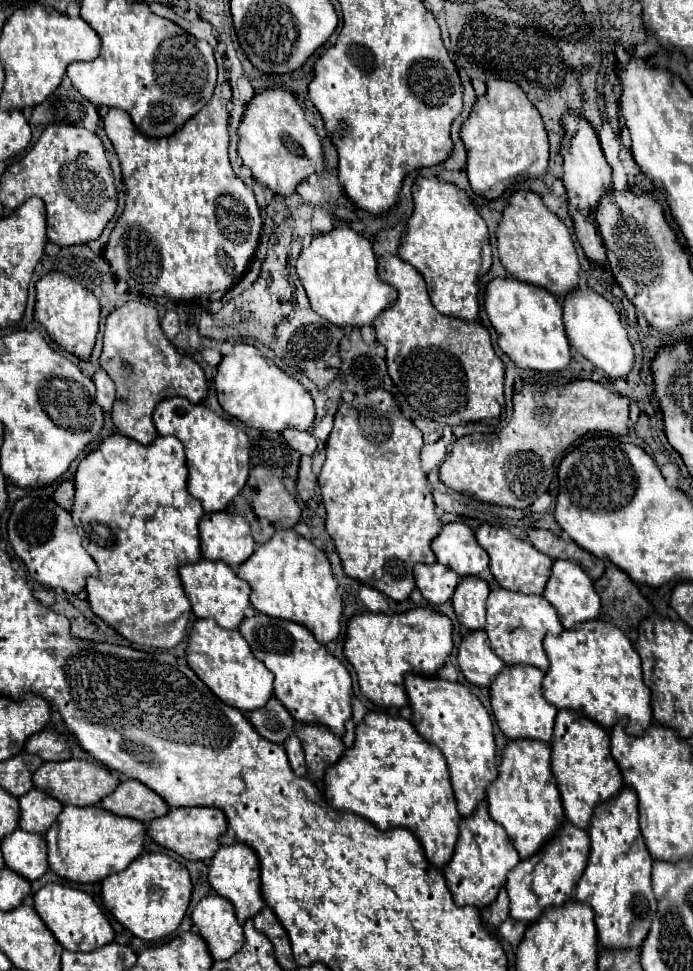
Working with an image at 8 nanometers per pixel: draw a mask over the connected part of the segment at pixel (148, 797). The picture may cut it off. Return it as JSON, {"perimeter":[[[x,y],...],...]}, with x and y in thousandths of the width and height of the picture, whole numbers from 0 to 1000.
{"perimeter":[[[176,803],[170,812],[144,826],[147,832],[167,840],[216,847],[242,836],[242,828],[214,809],[196,803]]]}

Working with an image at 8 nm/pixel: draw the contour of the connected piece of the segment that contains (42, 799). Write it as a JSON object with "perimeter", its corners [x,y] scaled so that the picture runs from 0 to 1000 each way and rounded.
{"perimeter":[[[46,812],[40,818],[29,820],[29,844],[26,853],[38,857],[63,859],[81,840],[89,836],[89,828],[61,814]]]}

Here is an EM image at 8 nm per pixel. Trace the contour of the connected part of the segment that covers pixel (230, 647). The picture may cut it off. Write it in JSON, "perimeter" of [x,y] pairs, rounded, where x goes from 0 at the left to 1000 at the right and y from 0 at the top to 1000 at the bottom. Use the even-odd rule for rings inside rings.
{"perimeter":[[[306,636],[283,639],[277,645],[271,669],[268,669],[271,686],[286,694],[286,698],[329,727],[343,729],[349,733],[361,733],[369,729],[378,729],[392,719],[392,704],[395,696],[381,688],[369,676],[364,676],[364,669],[358,667],[358,661],[346,655],[343,649],[323,649],[317,647]]]}

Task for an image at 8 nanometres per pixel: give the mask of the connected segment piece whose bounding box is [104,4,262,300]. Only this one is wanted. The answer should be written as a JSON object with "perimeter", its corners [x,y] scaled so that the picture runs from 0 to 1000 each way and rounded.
{"perimeter":[[[216,4],[216,8],[219,12],[245,19],[277,37],[297,41],[309,49],[315,66],[315,89],[309,93],[309,101],[283,119],[277,119],[257,136],[237,144],[211,142],[208,138],[202,138],[193,132],[185,115],[162,111],[150,122],[150,134],[173,163],[176,183],[182,189],[182,214],[159,241],[150,266],[156,268],[165,282],[188,295],[188,301],[202,305],[280,309],[303,303],[323,303],[349,288],[378,239],[378,222],[367,206],[367,200],[338,179],[329,167],[329,105],[320,99],[320,87],[329,82],[326,60],[315,51],[315,41],[306,35],[306,27],[297,21],[286,16],[271,19],[271,12],[254,6]]]}

